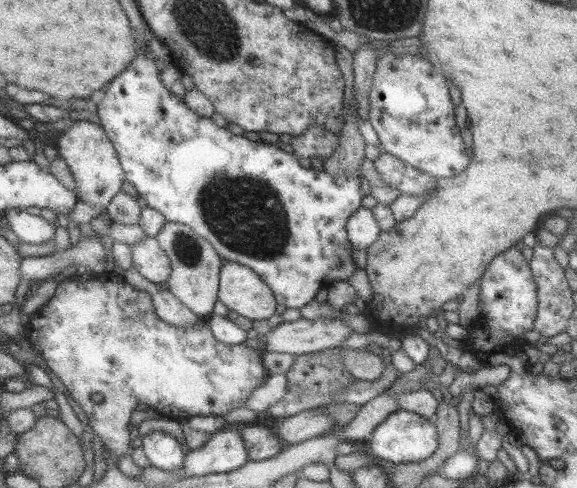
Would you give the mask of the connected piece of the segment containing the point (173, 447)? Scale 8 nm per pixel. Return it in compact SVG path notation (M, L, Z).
M151 431L142 436L140 451L144 452L149 463L165 472L181 472L183 452L181 444L168 433Z

